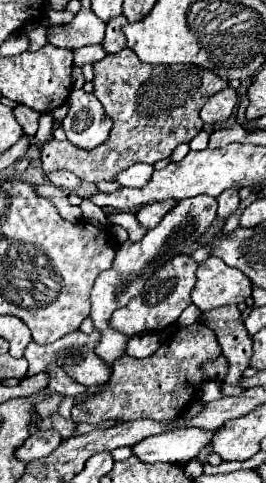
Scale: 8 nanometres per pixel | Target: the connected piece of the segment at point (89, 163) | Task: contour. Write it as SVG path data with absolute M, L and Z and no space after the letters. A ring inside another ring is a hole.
M131 49L107 55L93 63L93 69L93 93L113 121L109 139L95 149L73 149L69 141L57 141L51 135L41 147L45 175L53 171L71 171L89 183L115 181L121 171L135 163L155 165L161 159L169 159L177 145L189 143L203 129L199 111L209 97L229 87L227 81L201 67L145 65Z

